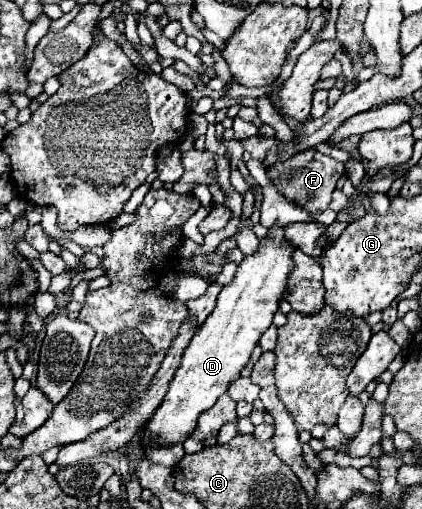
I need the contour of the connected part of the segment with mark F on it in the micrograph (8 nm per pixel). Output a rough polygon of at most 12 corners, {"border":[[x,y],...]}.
{"border":[[303,151],[267,167],[279,193],[309,213],[329,207],[343,163]]}

